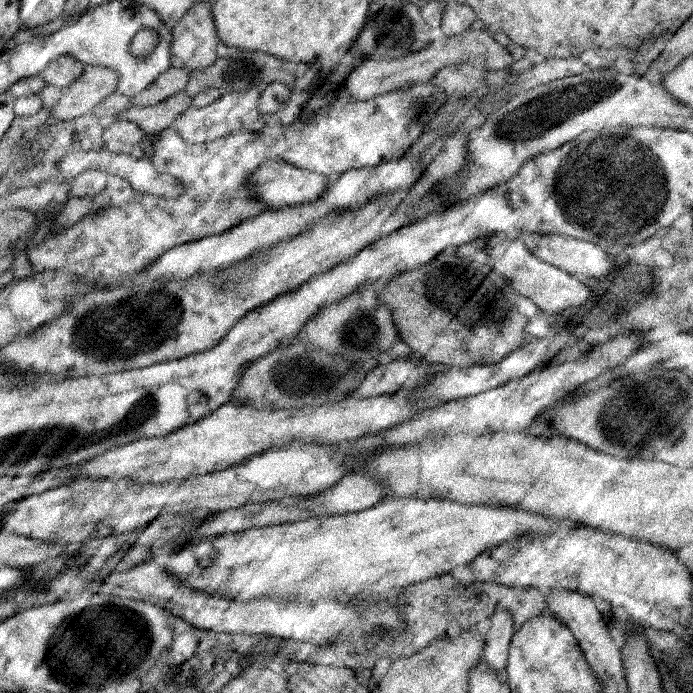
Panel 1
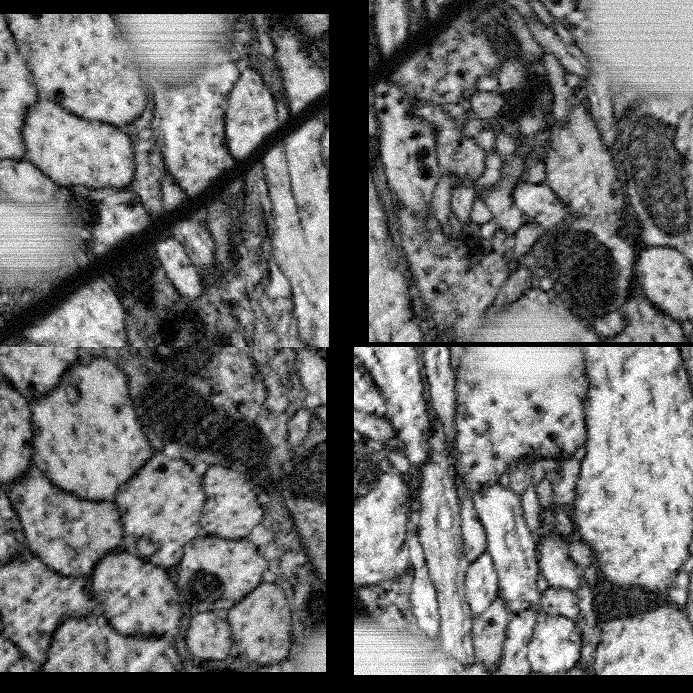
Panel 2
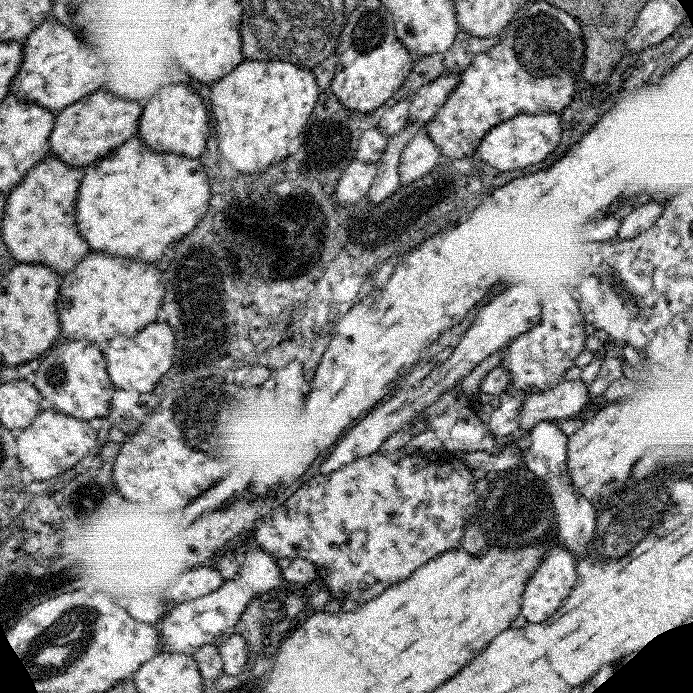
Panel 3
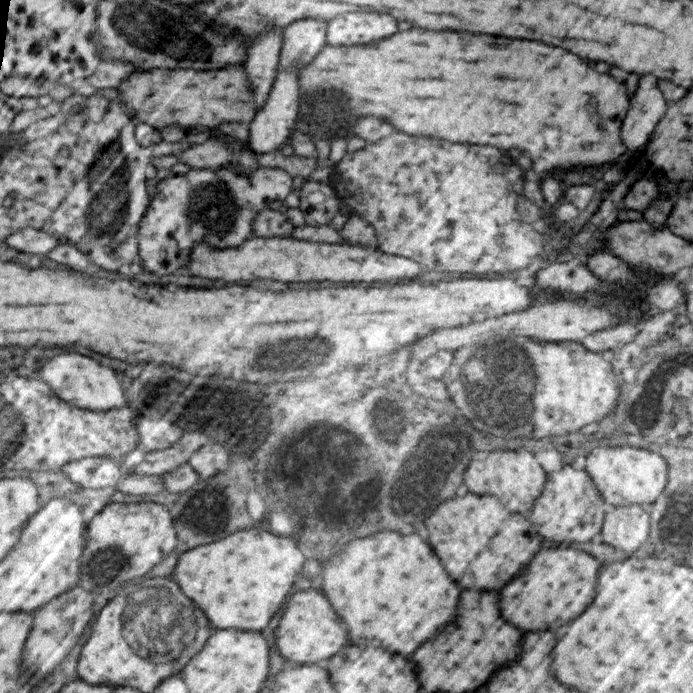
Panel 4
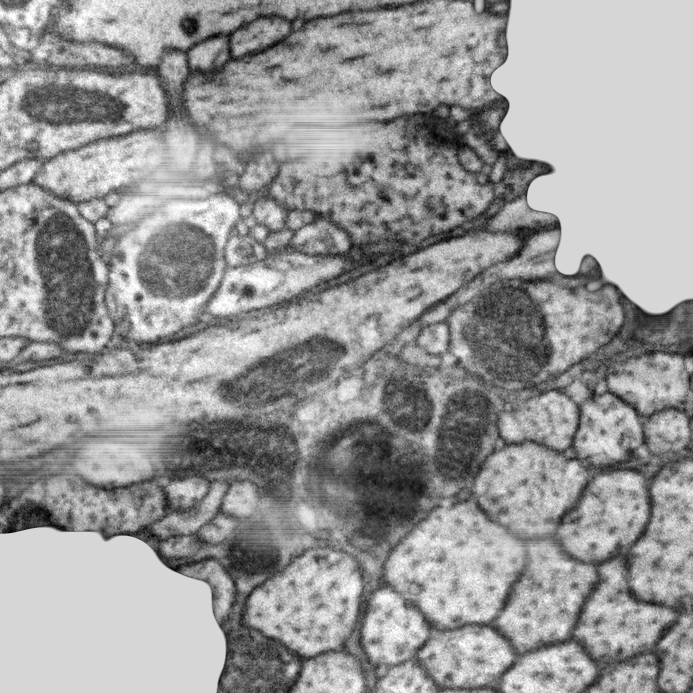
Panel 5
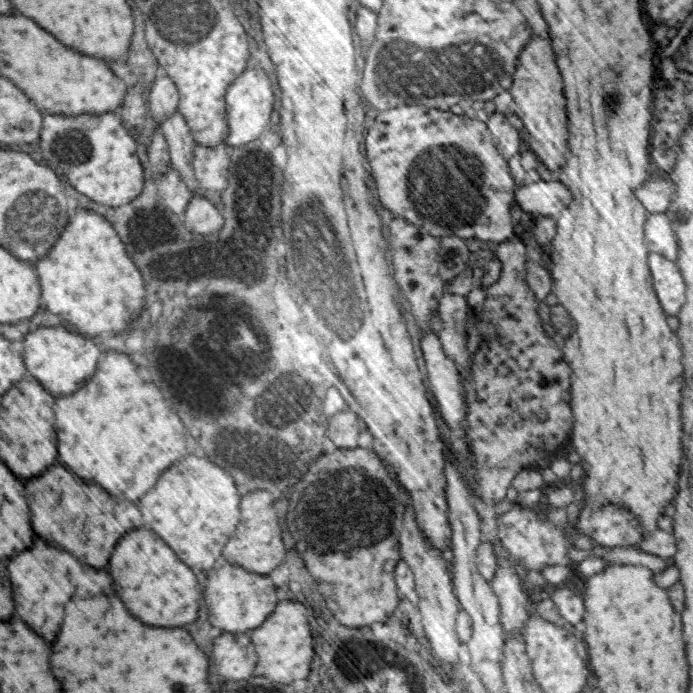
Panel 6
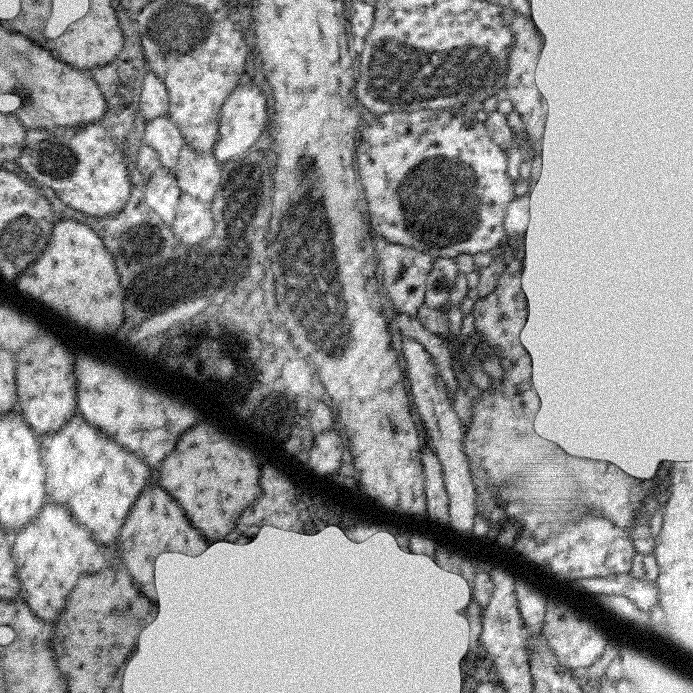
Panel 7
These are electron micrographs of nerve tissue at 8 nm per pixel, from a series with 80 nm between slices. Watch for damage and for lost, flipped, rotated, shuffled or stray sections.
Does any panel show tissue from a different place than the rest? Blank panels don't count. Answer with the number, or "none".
1

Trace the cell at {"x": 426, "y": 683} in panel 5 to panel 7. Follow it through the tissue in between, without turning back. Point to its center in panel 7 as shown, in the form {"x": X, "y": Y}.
{"x": 16, "y": 324}

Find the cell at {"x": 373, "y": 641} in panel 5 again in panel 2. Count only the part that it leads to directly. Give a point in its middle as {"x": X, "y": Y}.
{"x": 31, "y": 355}

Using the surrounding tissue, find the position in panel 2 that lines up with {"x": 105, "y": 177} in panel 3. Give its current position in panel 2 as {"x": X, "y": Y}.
{"x": 51, "y": 440}

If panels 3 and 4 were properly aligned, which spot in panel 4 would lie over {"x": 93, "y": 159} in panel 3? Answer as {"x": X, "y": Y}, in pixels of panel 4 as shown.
{"x": 405, "y": 656}

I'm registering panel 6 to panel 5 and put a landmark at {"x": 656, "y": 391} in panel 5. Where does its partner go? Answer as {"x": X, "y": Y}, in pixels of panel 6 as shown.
{"x": 275, "y": 651}

